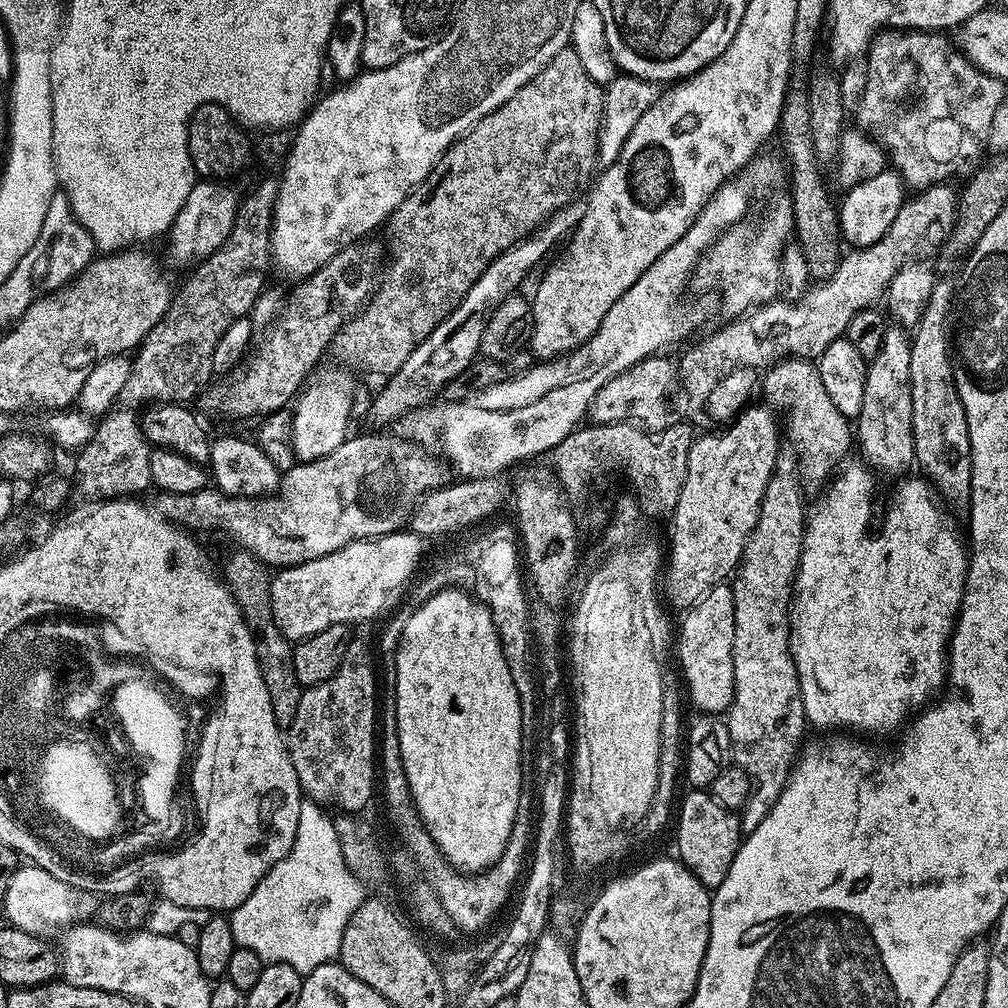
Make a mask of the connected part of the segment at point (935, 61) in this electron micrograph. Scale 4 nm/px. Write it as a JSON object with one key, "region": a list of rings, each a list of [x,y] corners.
{"region":[[[884,30],[873,36],[872,43],[866,52],[869,62],[869,77],[866,81],[865,92],[861,94],[859,103],[854,108],[857,120],[855,120],[855,123],[860,131],[865,132],[875,144],[880,145],[896,175],[904,181],[909,189],[923,190],[931,188],[934,184],[952,182],[955,176],[964,178],[975,172],[982,160],[980,155],[985,155],[986,152],[990,122],[994,119],[994,110],[998,110],[998,106],[1006,98],[1006,92],[1004,92],[1004,88],[1006,88],[1005,81],[976,67],[963,51],[958,50],[956,44],[955,46],[952,45],[944,36],[947,35],[940,30]]]}

